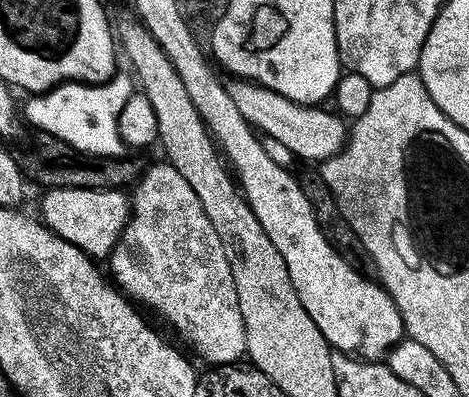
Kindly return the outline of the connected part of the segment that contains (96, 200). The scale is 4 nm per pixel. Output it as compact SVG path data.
M49 187L41 197L39 217L54 233L64 241L70 241L94 259L108 258L117 245L125 225L129 222L131 201L120 193L120 188L70 189L68 187Z

